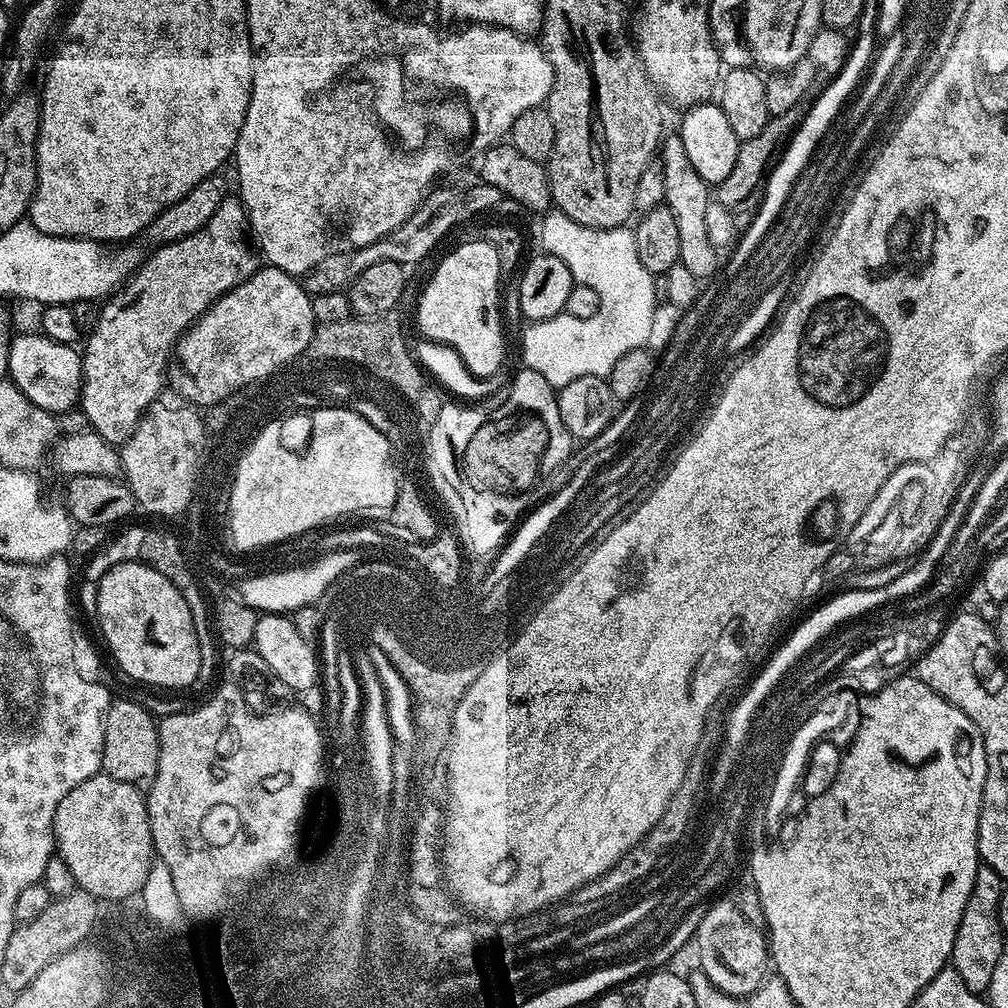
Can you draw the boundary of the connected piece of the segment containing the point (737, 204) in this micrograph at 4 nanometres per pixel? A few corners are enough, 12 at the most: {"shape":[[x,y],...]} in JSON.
{"shape":[[813,97],[771,117],[741,143],[734,170],[715,185],[733,214],[760,204]]}

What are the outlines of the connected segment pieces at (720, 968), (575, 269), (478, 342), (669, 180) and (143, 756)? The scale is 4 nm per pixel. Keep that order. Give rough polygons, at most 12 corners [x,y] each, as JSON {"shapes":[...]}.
{"shapes":[[[731,899],[694,930],[700,971],[749,996],[770,972],[765,933]],[[543,215],[547,255],[598,313],[529,323],[523,365],[559,390],[607,377],[654,330],[634,230]],[[460,244],[428,280],[416,320],[474,374],[504,364],[500,267]],[[679,131],[658,149],[664,204],[678,225],[679,264],[715,277],[706,235],[710,185],[686,158]],[[132,700],[104,716],[103,775],[151,788],[160,730]]]}

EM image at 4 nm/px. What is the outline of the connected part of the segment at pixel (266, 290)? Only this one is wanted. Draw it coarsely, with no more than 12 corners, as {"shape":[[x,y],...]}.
{"shape":[[264,266],[184,333],[202,404],[305,355],[312,296]]}

